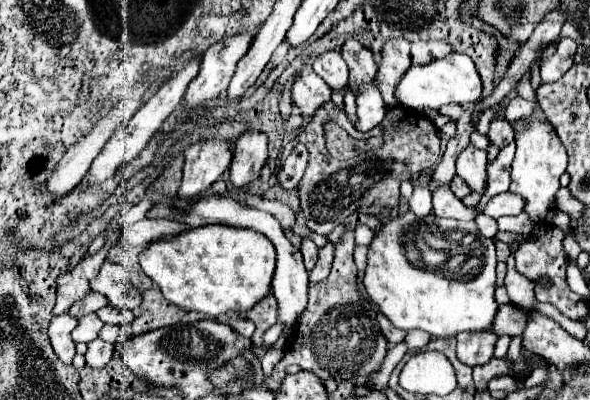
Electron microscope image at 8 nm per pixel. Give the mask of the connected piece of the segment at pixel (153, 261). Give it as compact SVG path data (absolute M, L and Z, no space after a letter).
M204 225L170 239L154 241L142 251L140 265L170 303L216 319L224 313L250 311L270 293L276 251L270 239L252 229Z

